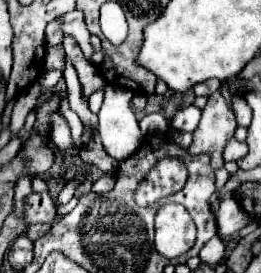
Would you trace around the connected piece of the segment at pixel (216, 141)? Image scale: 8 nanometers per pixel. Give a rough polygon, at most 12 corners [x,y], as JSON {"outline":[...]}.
{"outline":[[218,92],[208,98],[188,154],[210,152],[212,170],[224,166],[236,116]]}

